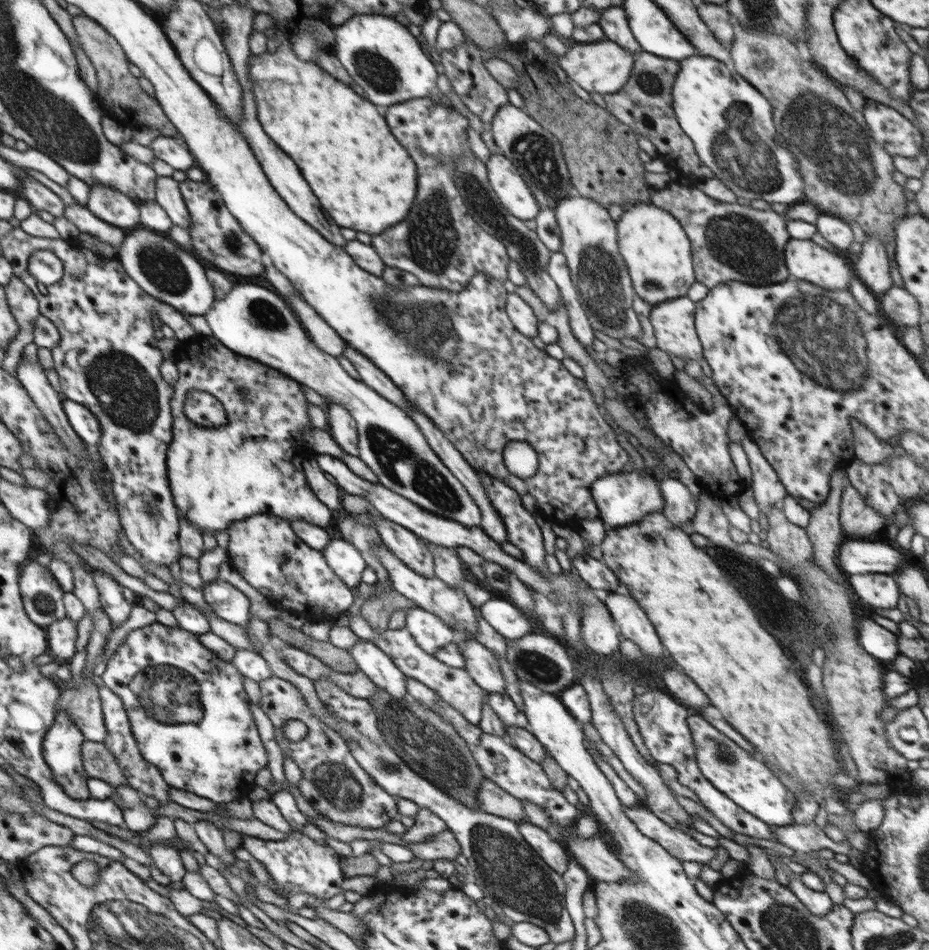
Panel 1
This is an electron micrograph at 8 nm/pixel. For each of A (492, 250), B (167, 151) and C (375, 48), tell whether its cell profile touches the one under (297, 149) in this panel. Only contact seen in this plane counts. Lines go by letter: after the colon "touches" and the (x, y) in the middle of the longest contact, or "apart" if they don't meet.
A: touches (416, 176)
B: apart
C: touches (369, 101)

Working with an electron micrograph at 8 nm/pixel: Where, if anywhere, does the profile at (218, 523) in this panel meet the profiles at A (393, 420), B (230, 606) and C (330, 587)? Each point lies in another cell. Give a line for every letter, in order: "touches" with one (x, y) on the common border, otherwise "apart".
A: touches (256, 360)
B: apart
C: touches (255, 514)

